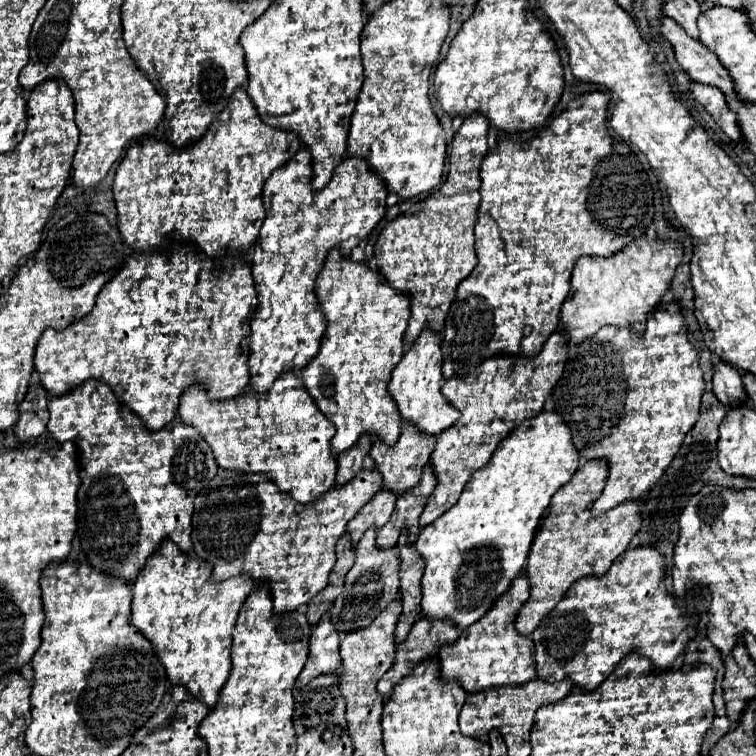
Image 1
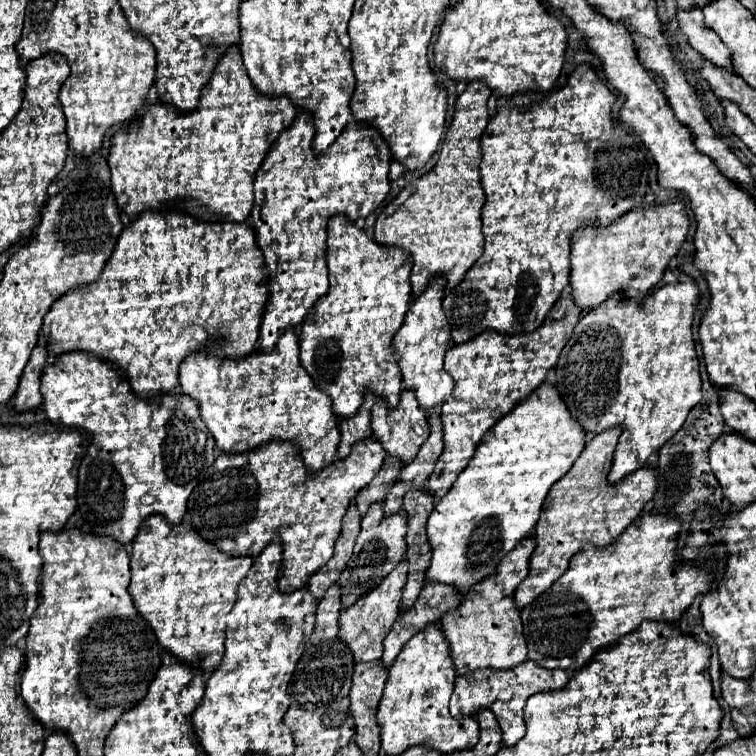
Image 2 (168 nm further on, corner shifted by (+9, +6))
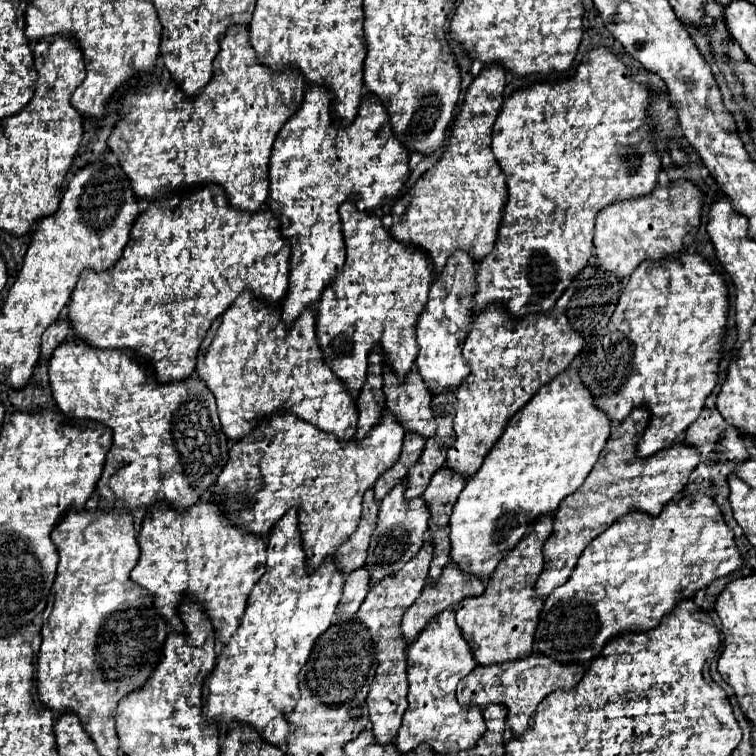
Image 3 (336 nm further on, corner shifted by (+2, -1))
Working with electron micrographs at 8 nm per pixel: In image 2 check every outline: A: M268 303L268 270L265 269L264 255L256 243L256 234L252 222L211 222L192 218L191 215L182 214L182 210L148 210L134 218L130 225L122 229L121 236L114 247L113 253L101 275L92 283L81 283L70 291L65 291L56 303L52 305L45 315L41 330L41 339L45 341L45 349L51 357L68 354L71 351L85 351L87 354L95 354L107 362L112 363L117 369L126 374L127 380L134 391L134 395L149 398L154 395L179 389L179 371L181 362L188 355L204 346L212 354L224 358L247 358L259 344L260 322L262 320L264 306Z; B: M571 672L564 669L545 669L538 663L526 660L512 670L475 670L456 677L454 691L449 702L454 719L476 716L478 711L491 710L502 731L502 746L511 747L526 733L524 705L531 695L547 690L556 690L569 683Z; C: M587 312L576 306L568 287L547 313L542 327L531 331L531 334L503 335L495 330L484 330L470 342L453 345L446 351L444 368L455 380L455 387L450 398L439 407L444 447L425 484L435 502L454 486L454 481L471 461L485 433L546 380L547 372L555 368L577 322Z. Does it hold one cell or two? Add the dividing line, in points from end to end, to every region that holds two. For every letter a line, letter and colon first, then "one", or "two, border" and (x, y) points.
A: one
B: one
C: one

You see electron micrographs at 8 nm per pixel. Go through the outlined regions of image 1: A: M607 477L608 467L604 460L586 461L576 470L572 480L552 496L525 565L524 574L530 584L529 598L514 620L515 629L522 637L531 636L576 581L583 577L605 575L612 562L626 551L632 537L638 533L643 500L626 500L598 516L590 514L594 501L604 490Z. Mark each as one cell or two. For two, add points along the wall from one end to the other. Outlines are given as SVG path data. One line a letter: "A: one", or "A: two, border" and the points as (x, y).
A: one

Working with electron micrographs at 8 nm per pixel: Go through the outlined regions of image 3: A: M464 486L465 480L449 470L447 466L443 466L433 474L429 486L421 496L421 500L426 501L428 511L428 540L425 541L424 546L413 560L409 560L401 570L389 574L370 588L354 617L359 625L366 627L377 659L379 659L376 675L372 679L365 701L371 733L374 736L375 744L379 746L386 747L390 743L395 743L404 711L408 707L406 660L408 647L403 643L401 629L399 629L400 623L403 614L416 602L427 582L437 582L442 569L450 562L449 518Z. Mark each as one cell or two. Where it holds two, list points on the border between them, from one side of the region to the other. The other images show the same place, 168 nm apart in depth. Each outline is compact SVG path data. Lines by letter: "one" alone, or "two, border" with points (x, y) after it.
A: two, border (428, 539), (432, 546), (432, 556), (426, 571), (426, 579), (428, 581)

